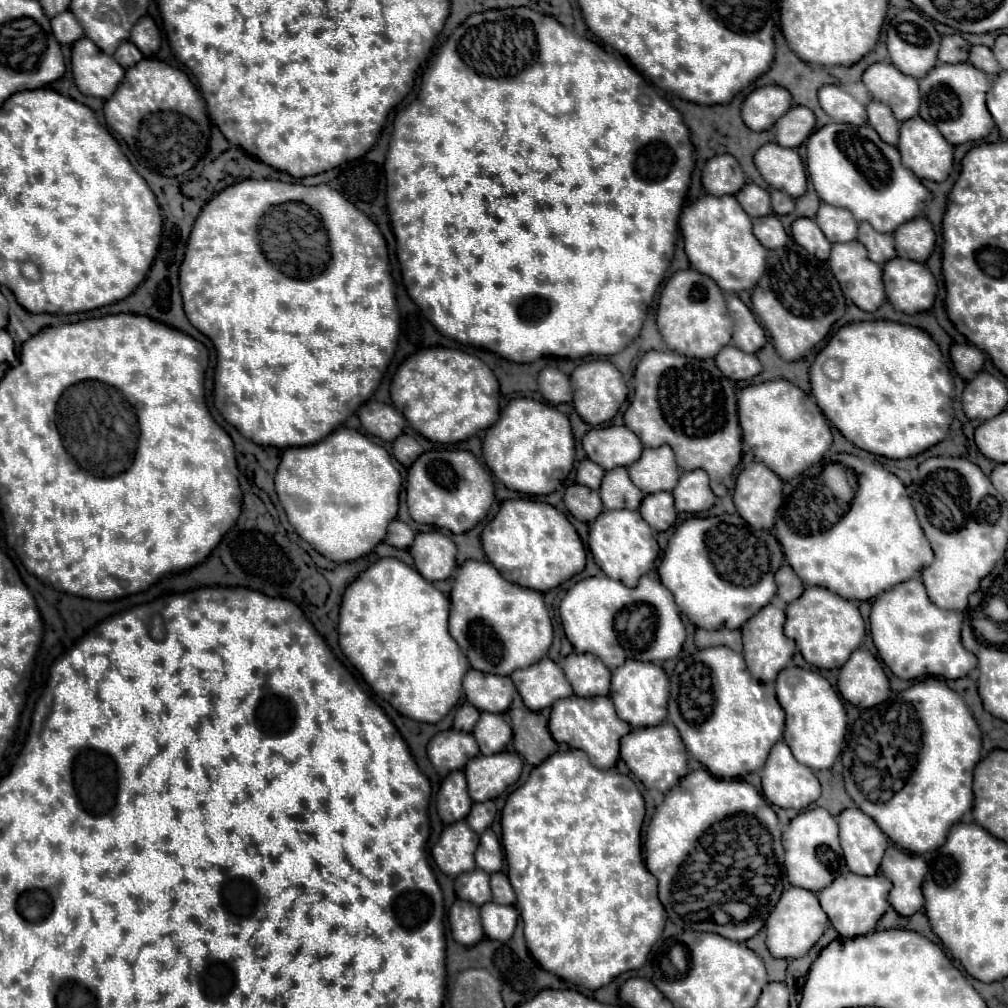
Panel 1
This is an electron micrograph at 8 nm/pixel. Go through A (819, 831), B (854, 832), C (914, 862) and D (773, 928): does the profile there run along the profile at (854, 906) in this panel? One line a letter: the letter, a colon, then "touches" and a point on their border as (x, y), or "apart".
A: touches (831, 882)
B: touches (863, 875)
C: touches (890, 887)
D: touches (822, 909)

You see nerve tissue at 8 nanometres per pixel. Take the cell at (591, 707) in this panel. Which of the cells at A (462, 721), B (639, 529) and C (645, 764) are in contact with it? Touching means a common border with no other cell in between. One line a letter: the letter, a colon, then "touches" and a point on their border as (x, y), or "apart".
A: apart
B: apart
C: touches (620, 742)

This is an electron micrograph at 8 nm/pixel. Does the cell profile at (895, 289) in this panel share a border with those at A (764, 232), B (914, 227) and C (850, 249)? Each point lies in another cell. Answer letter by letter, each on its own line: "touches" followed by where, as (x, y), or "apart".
A: apart
B: touches (910, 259)
C: touches (883, 283)

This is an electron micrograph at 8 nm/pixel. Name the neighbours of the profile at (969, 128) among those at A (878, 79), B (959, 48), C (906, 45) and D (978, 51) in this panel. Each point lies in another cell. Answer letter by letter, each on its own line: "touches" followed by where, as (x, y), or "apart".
A: touches (919, 97)
B: touches (953, 63)
C: touches (929, 72)
D: touches (980, 69)

